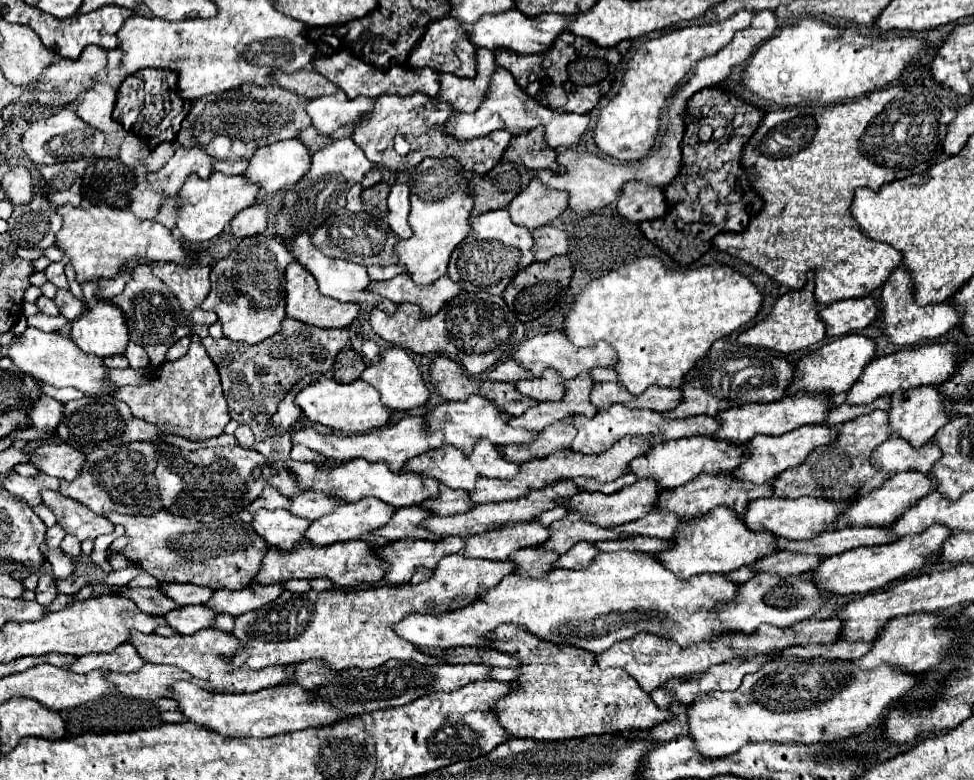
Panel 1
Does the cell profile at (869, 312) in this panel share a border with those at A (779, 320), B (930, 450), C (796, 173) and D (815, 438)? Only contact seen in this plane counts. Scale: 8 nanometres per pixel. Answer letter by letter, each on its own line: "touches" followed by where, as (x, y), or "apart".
A: touches (822, 320)
B: apart
C: touches (843, 299)
D: apart

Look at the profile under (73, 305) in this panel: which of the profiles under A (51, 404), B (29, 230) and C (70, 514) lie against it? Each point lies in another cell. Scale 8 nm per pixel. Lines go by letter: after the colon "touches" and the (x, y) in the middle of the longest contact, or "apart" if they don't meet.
A: apart
B: apart
C: apart

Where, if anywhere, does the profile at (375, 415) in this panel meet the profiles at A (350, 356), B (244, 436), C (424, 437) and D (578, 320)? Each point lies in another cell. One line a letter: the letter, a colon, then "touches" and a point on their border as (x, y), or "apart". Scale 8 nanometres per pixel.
A: touches (345, 383)
B: apart
C: touches (367, 431)
D: apart

